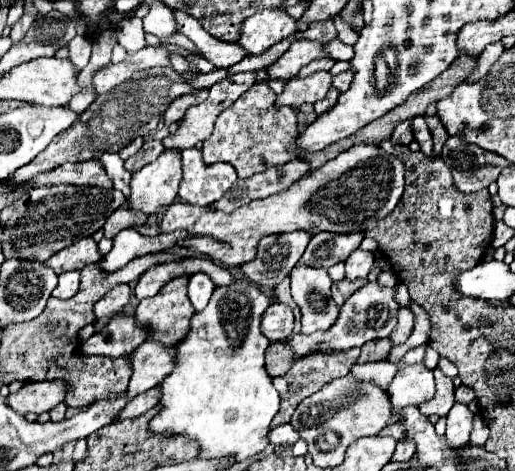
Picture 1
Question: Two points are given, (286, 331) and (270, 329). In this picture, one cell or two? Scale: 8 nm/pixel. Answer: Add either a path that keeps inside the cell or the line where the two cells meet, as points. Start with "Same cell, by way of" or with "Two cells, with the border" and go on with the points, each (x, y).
Same cell, by way of (272, 326)

